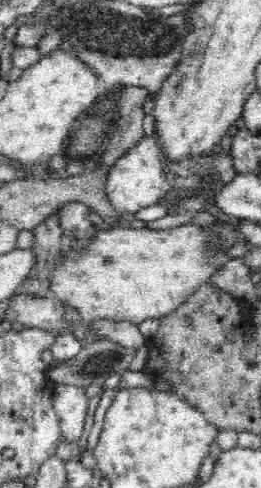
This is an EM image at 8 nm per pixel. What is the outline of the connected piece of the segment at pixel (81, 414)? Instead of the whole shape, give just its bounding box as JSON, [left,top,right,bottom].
[52,383,89,443]

